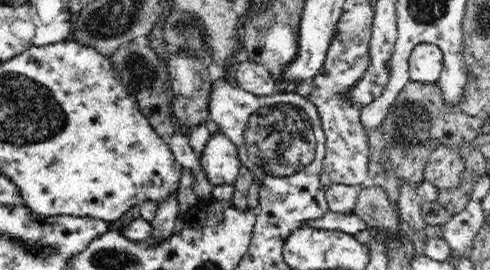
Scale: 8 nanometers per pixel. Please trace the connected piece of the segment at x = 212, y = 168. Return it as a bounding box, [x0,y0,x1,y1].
[200,134,243,187]

